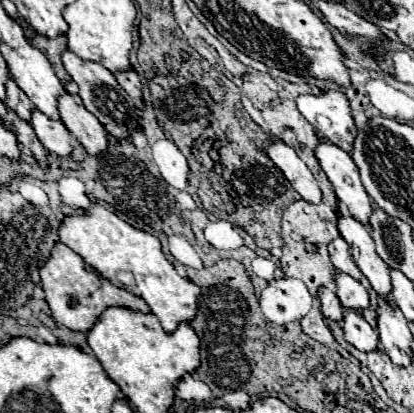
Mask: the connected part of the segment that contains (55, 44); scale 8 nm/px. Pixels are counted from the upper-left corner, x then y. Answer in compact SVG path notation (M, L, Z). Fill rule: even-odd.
M35 35L31 43L51 61L57 77L59 77L63 83L67 83L71 77L67 75L67 71L65 71L65 67L63 67L63 63L61 63L61 53L67 49L67 39L65 39L65 35L59 35L59 37L55 37L55 39L47 39L47 37L43 37L43 35Z

